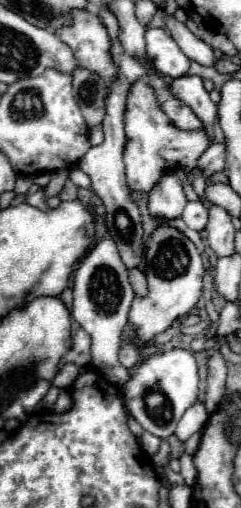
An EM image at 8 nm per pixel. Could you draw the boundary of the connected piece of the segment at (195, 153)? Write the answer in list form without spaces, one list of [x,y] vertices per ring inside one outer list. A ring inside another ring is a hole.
[[[142,79],[130,87],[124,113],[124,131],[128,139],[124,149],[128,187],[132,191],[144,193],[148,193],[166,171],[178,169],[178,165],[194,169],[196,159],[206,151],[206,145],[210,145],[206,131],[182,131],[174,127],[174,123],[166,119],[166,113],[162,111],[154,89]]]

